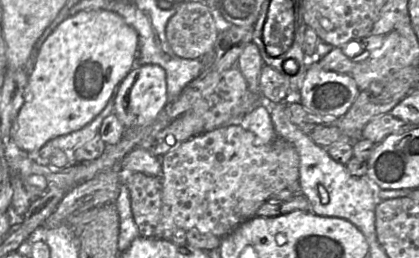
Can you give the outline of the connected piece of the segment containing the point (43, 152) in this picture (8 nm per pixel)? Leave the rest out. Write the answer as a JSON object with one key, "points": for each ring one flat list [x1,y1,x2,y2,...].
{"points":[[114,90,105,108,90,123,77,131,50,140,40,148,40,156,42,158,50,158,55,150,73,151,75,148,91,140,99,133,100,126,104,119,113,113,116,92,117,91]]}

